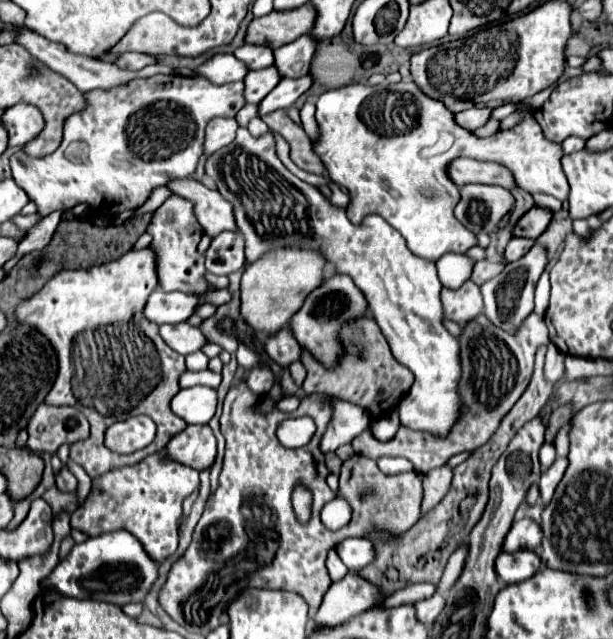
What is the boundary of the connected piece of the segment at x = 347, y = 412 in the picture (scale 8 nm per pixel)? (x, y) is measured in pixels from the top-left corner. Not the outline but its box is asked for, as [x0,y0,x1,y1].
[321,399,369,451]

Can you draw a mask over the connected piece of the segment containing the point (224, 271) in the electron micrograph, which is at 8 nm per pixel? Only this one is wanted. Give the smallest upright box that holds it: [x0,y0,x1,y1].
[205,231,245,275]

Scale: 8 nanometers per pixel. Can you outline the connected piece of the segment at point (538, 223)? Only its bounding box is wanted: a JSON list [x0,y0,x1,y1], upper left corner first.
[513,207,553,239]

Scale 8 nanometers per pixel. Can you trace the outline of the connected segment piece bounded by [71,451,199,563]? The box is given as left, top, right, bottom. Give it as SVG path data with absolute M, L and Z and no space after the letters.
M165 451L143 459L133 467L121 467L109 471L91 483L91 493L83 505L71 515L71 527L85 531L89 537L109 533L115 529L127 529L155 557L155 561L167 559L177 549L177 527L183 517L183 499L199 489L199 473L181 463L163 459Z

